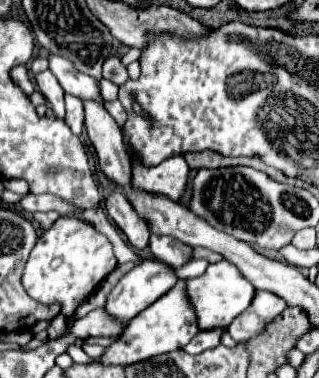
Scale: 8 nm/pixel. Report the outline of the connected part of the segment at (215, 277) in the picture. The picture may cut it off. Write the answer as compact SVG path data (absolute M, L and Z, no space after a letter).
M225 260L209 264L205 274L187 280L187 298L195 310L197 326L201 330L227 328L237 314L247 310L253 294L255 294L255 288L239 274L239 270L231 262L225 262Z

